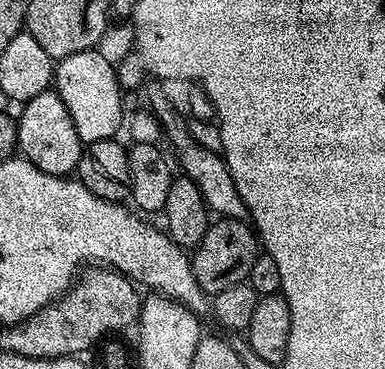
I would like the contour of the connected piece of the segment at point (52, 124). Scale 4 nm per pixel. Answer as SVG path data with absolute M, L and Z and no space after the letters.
M55 89L43 90L38 96L23 103L21 110L24 111L18 114L16 123L16 144L19 153L50 176L62 178L71 175L80 163L82 143L78 128L74 128L74 120L70 120L70 112L66 112L66 104L62 104Z

